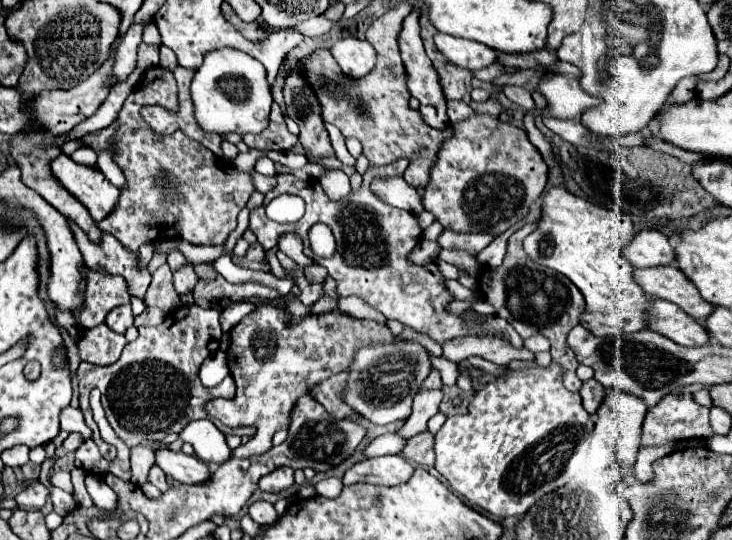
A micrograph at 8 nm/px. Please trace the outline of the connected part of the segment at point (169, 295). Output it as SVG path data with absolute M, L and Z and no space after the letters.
M162 265L152 273L152 283L146 291L146 305L160 307L166 313L180 305L180 297L174 291L172 271L168 269L168 265Z

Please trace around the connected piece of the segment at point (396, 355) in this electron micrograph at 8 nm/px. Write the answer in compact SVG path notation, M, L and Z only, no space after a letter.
M390 341L384 345L364 347L356 353L352 369L348 371L348 391L342 399L376 425L406 421L412 415L414 393L418 393L420 381L424 381L430 367L428 351L418 343Z

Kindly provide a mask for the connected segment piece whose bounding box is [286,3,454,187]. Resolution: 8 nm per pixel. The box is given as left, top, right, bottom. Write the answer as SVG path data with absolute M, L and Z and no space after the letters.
M400 3L394 9L390 9L388 13L384 13L380 19L376 19L372 23L372 27L367 30L366 40L378 51L378 63L376 63L376 67L366 77L360 77L356 81L352 81L350 77L346 77L342 73L340 65L336 65L336 61L332 59L330 49L316 49L310 55L306 55L304 59L296 61L292 67L286 69L286 77L292 73L292 69L296 65L300 65L300 69L304 69L302 75L304 75L306 83L312 85L312 91L316 93L316 99L320 101L322 119L324 121L336 125L342 131L344 137L358 139L362 143L362 155L370 161L370 165L388 165L390 161L396 161L400 157L408 157L410 159L410 165L404 171L404 181L408 185L412 185L412 187L426 187L428 185L428 179L430 179L430 171L432 171L432 167L436 163L438 151L440 151L442 143L454 135L454 129L452 129L452 125L448 125L446 129L432 129L422 119L420 111L412 109L410 103L408 103L410 101L410 93L408 93L408 89L404 85L404 65L402 65L402 59L400 59L398 35L402 31L402 23L410 15L410 11L412 11L412 7L408 3Z

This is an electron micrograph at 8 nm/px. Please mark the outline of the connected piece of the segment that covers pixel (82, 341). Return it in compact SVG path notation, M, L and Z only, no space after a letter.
M98 325L82 333L82 337L78 339L78 353L82 361L110 365L120 357L124 345L126 345L124 335L114 333L106 325Z

